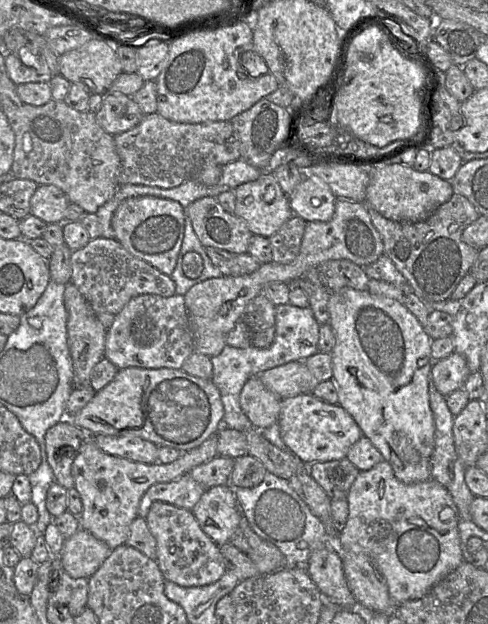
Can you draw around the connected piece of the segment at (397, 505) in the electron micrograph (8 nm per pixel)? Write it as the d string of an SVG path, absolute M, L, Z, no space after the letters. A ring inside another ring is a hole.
M382 460L373 468L360 471L349 490L347 502L348 519L337 536L341 550L364 552L370 557L388 586L394 608L405 601L424 597L438 581L464 561L460 548L458 508L449 491L435 479L406 484L395 476L390 463Z

